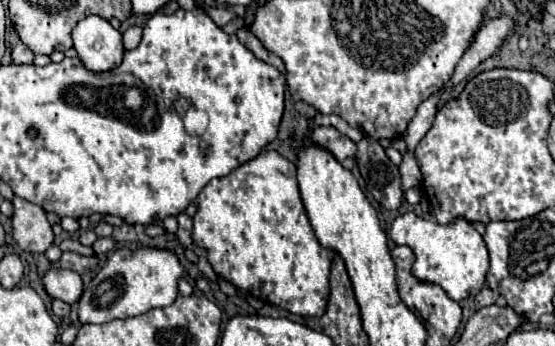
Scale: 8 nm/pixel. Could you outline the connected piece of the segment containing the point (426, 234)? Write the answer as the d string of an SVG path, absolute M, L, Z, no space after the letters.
M409 211L393 221L389 237L397 245L407 245L413 249L415 263L411 273L419 281L439 285L453 301L473 297L481 291L485 283L485 273L489 269L489 255L483 237L475 231L475 227L469 221L459 217L447 225L439 225L425 221Z

